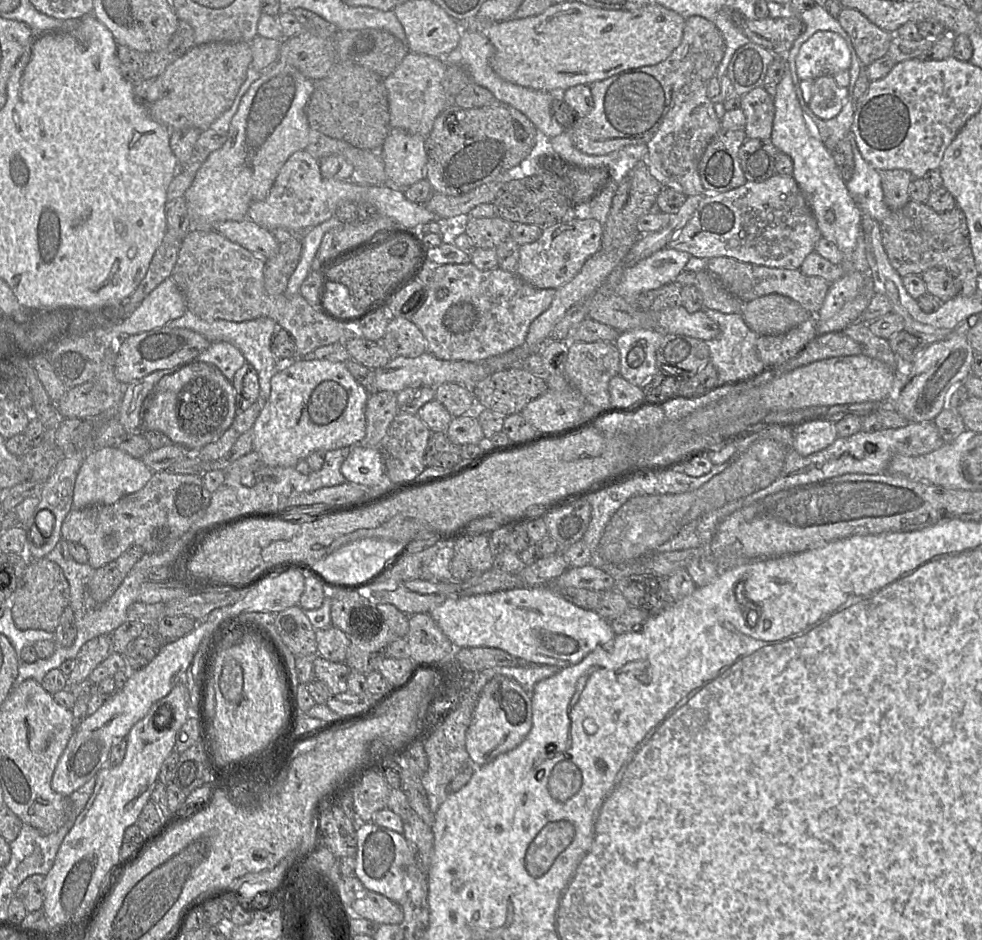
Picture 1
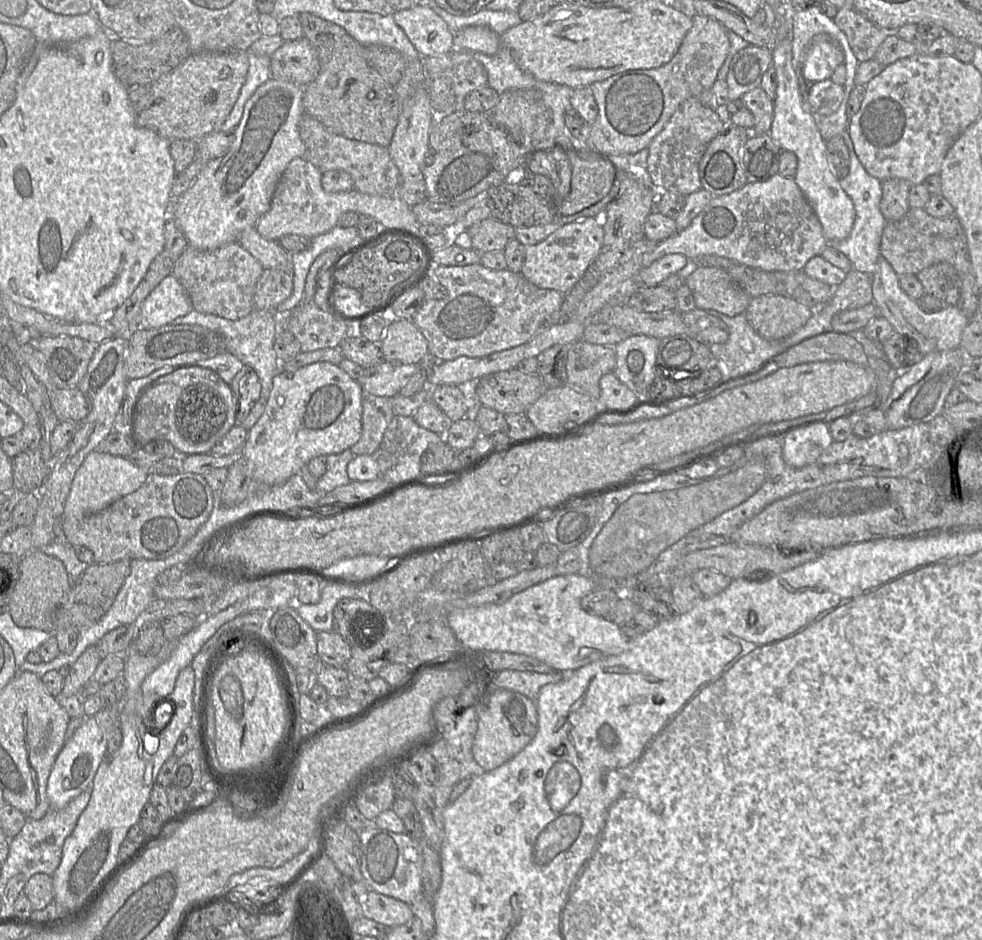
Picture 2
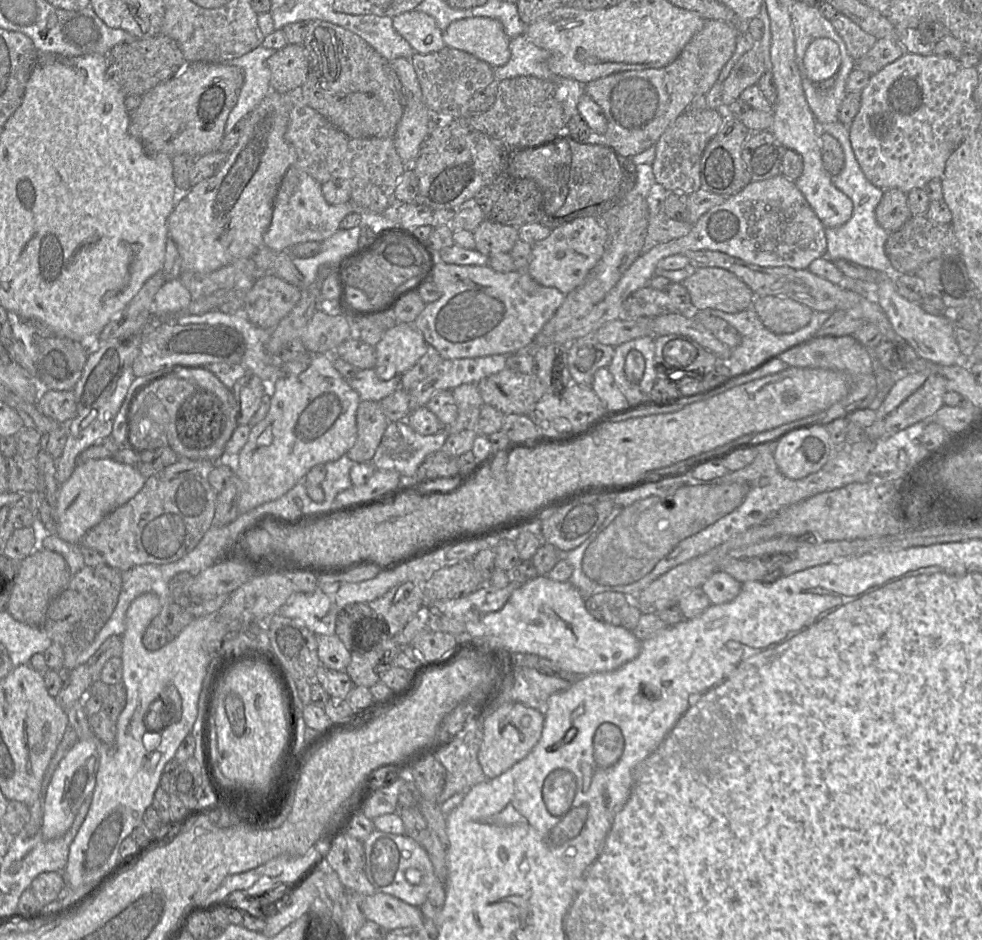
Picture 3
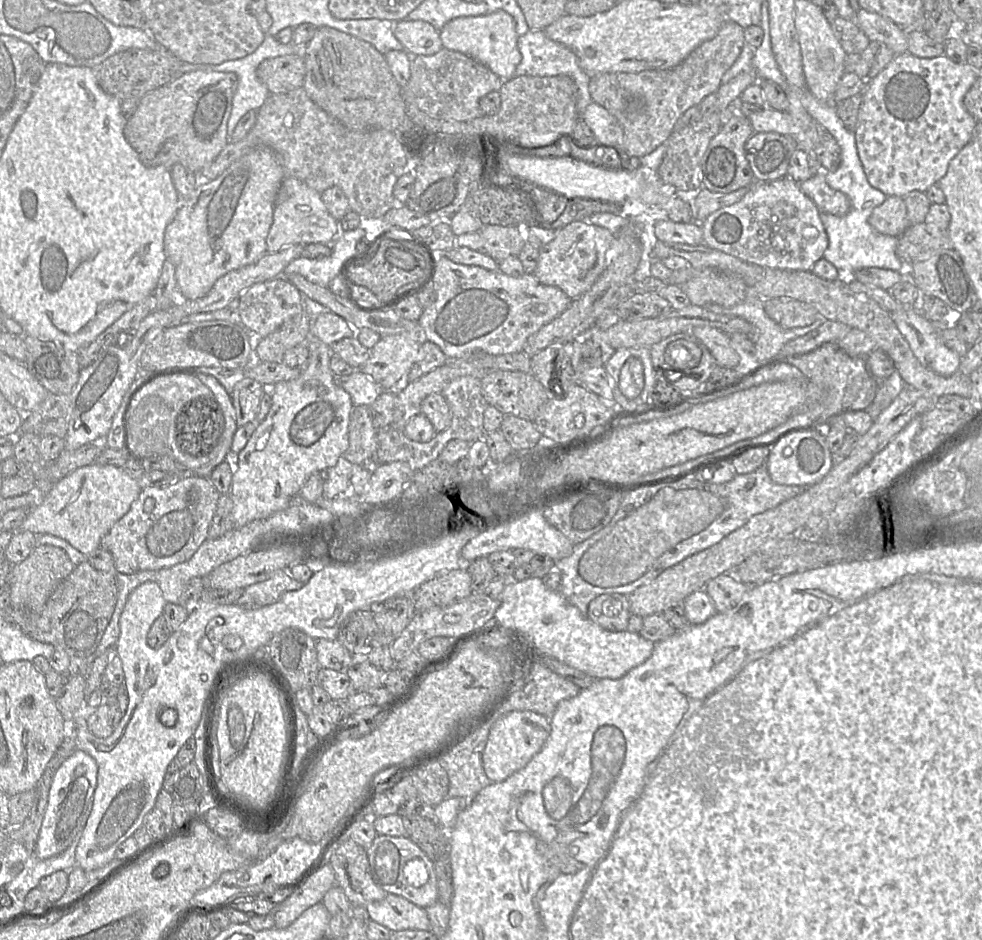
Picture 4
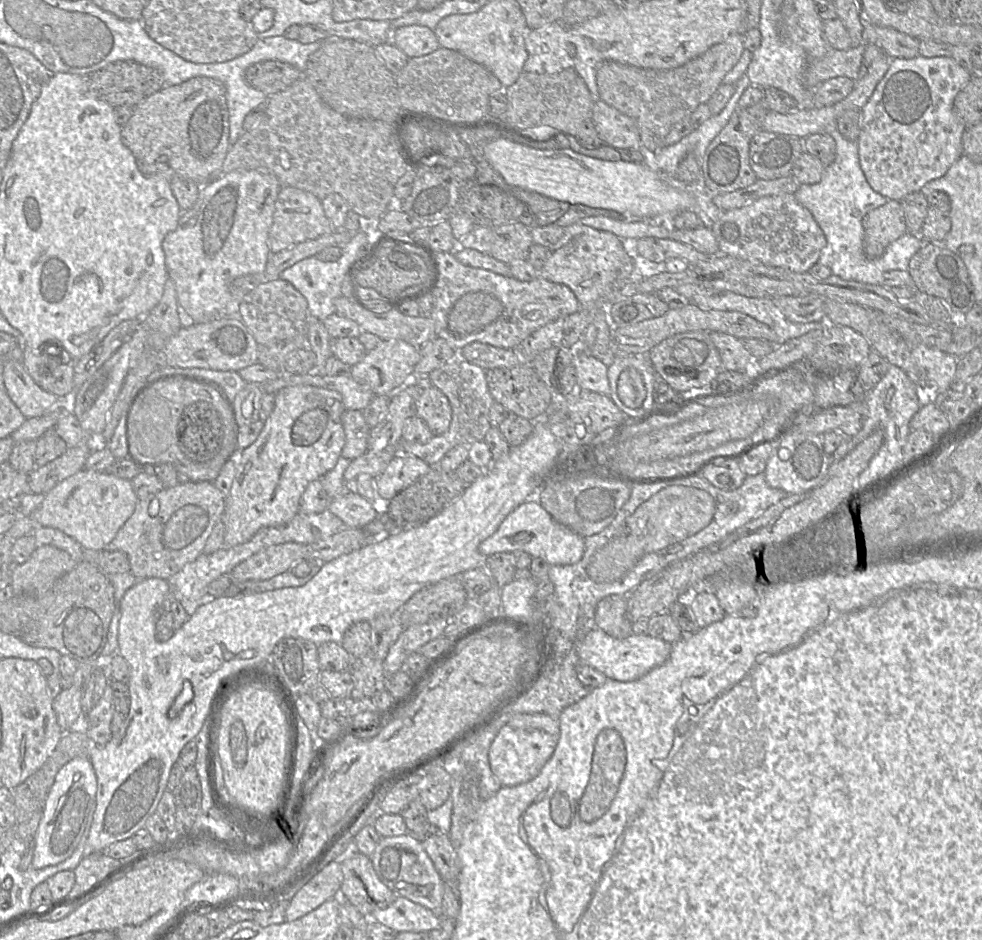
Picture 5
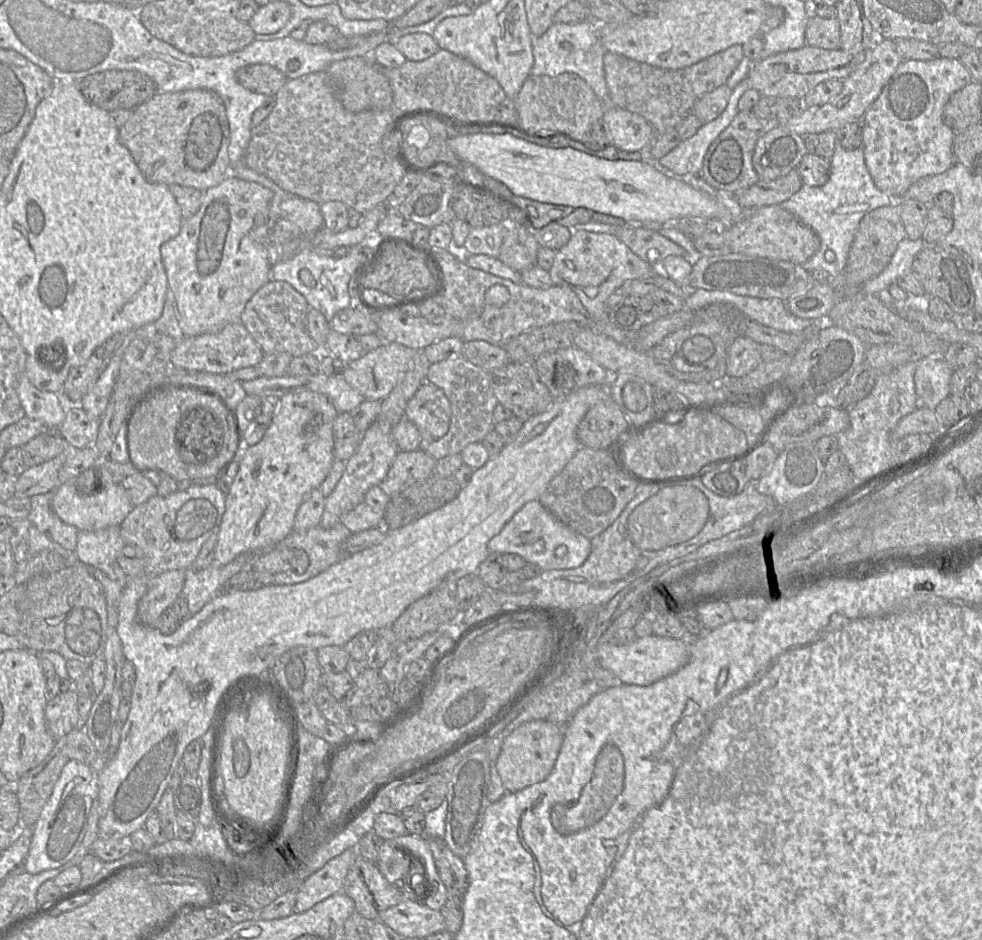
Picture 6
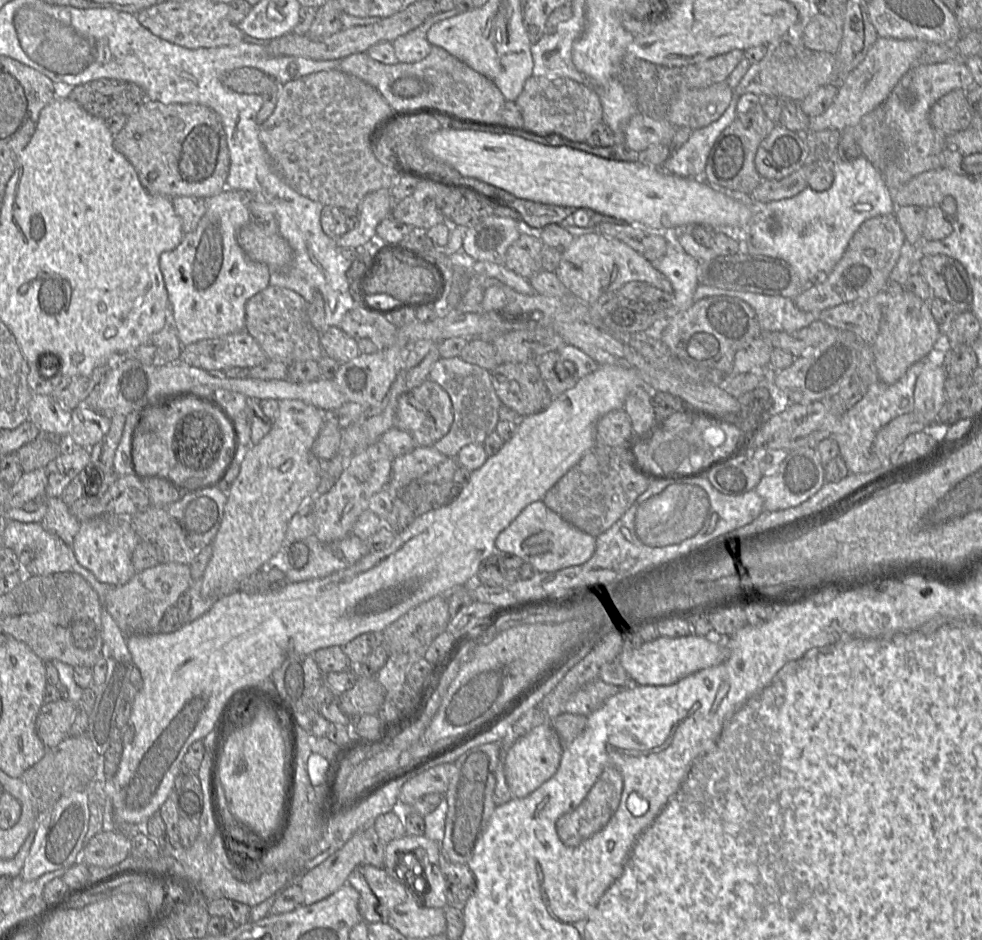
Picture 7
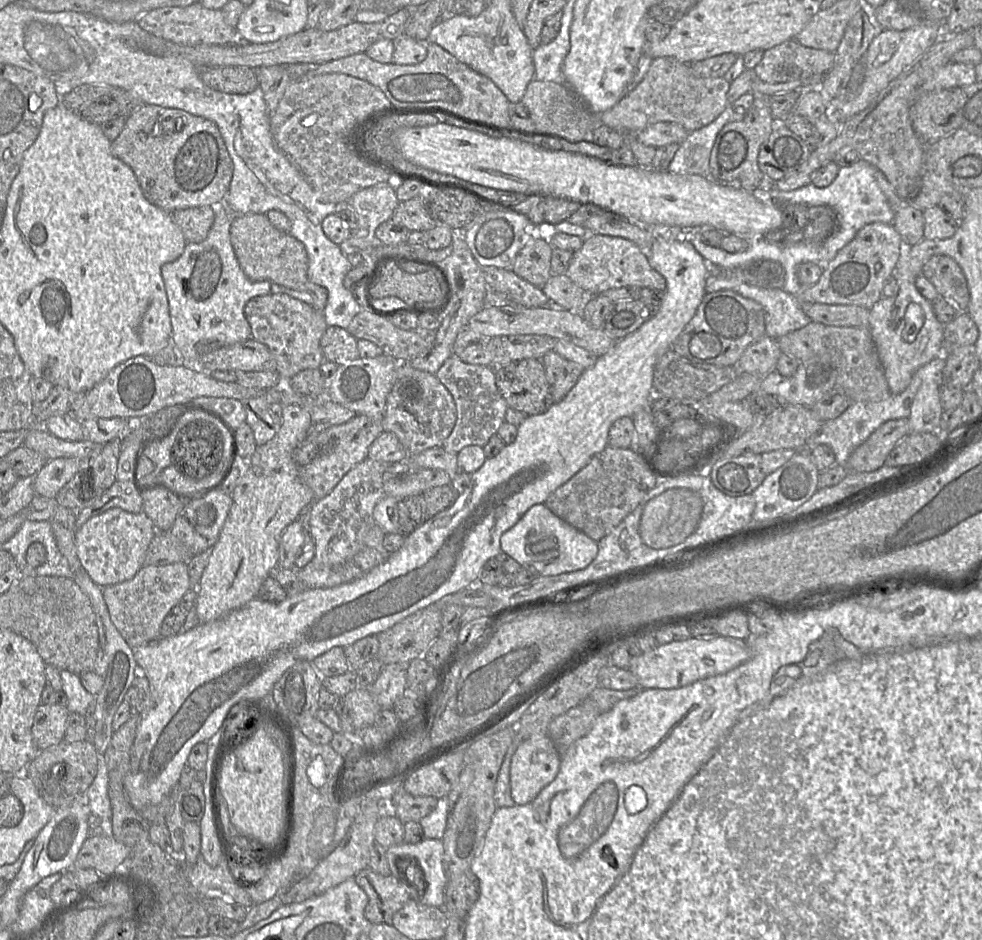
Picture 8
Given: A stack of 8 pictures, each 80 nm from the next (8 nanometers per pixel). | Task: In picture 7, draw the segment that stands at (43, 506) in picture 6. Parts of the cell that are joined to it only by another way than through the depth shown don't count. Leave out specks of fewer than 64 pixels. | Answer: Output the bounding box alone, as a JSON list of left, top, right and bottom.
[41,497,80,547]

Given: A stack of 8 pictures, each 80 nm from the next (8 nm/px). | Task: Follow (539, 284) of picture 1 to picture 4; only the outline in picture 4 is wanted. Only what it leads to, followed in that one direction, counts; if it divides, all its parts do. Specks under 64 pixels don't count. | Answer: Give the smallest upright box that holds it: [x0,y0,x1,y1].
[533,220,614,299]

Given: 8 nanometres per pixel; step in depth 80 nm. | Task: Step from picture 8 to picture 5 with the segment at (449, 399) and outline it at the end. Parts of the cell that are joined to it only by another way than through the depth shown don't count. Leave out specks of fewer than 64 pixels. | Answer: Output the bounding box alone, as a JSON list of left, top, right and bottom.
[414,383,452,435]

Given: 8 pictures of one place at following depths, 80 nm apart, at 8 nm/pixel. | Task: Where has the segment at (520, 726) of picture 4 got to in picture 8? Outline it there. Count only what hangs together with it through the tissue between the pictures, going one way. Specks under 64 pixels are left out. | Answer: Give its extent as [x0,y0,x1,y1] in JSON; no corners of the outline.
[510,734,561,805]

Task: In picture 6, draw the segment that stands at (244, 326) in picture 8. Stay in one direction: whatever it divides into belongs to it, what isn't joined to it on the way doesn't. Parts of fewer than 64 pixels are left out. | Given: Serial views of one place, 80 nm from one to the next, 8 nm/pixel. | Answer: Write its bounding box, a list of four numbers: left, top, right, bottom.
[160,176,277,337]

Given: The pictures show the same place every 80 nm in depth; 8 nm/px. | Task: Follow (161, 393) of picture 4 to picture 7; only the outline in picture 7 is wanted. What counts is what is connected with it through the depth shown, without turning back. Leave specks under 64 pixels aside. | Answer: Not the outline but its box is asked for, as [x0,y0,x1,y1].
[132,395,233,480]

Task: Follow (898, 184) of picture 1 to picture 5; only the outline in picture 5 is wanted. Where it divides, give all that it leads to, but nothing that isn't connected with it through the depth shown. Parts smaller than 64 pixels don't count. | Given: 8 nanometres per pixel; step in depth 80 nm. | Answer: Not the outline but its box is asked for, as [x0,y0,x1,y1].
[862,200,907,259]

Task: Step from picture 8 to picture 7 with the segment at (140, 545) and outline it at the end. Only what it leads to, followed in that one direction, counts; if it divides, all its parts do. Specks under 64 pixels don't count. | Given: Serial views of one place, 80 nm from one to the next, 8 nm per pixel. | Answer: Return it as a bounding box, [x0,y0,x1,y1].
[72,513,140,586]

